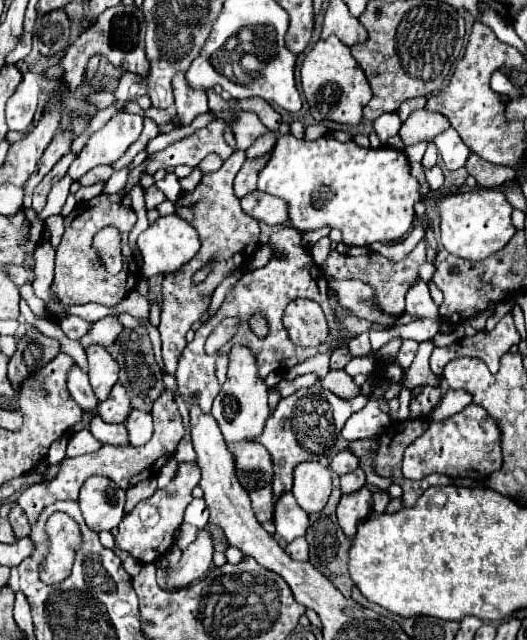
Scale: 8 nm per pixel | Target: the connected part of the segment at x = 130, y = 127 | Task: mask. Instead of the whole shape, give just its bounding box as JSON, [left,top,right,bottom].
[69,112,143,180]

